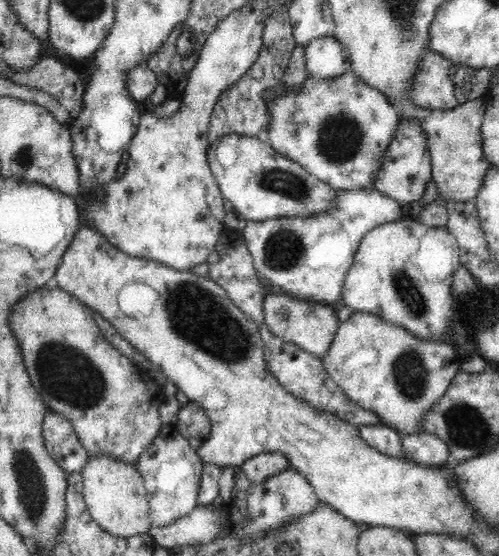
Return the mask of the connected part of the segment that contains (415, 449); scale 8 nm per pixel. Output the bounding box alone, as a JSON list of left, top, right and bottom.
[402,432,450,466]

